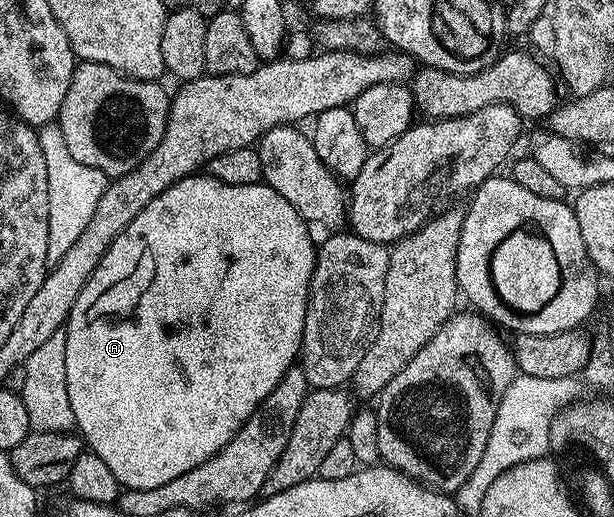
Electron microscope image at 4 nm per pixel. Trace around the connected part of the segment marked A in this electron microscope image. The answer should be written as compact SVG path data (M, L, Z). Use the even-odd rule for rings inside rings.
M194 174L175 182L167 190L163 190L163 194L159 194L154 200L147 202L145 209L125 227L123 234L119 234L119 238L115 238L115 242L111 242L111 246L103 254L99 266L83 286L79 298L75 298L75 306L71 306L71 314L65 321L67 398L71 398L71 410L75 413L76 431L87 445L88 451L99 454L99 458L103 458L103 462L107 462L111 474L115 474L115 478L120 482L122 489L155 490L155 486L164 486L166 482L172 482L175 478L179 478L179 474L187 474L187 470L195 470L195 466L207 462L207 458L211 458L216 452L223 450L223 446L227 446L227 442L231 442L231 438L235 438L235 434L240 430L241 425L247 422L247 418L251 418L251 414L255 414L255 410L263 402L263 398L267 398L267 394L271 394L271 390L275 390L275 386L279 386L283 374L287 374L287 370L294 367L301 355L301 339L303 338L303 326L307 314L309 287L313 277L313 267L317 264L317 248L315 247L315 240L313 244L313 236L309 231L311 231L310 225L298 214L295 206L291 206L291 202L287 202L287 198L283 198L283 194L276 192L270 184L262 182L251 186L231 186L219 182L208 174Z

